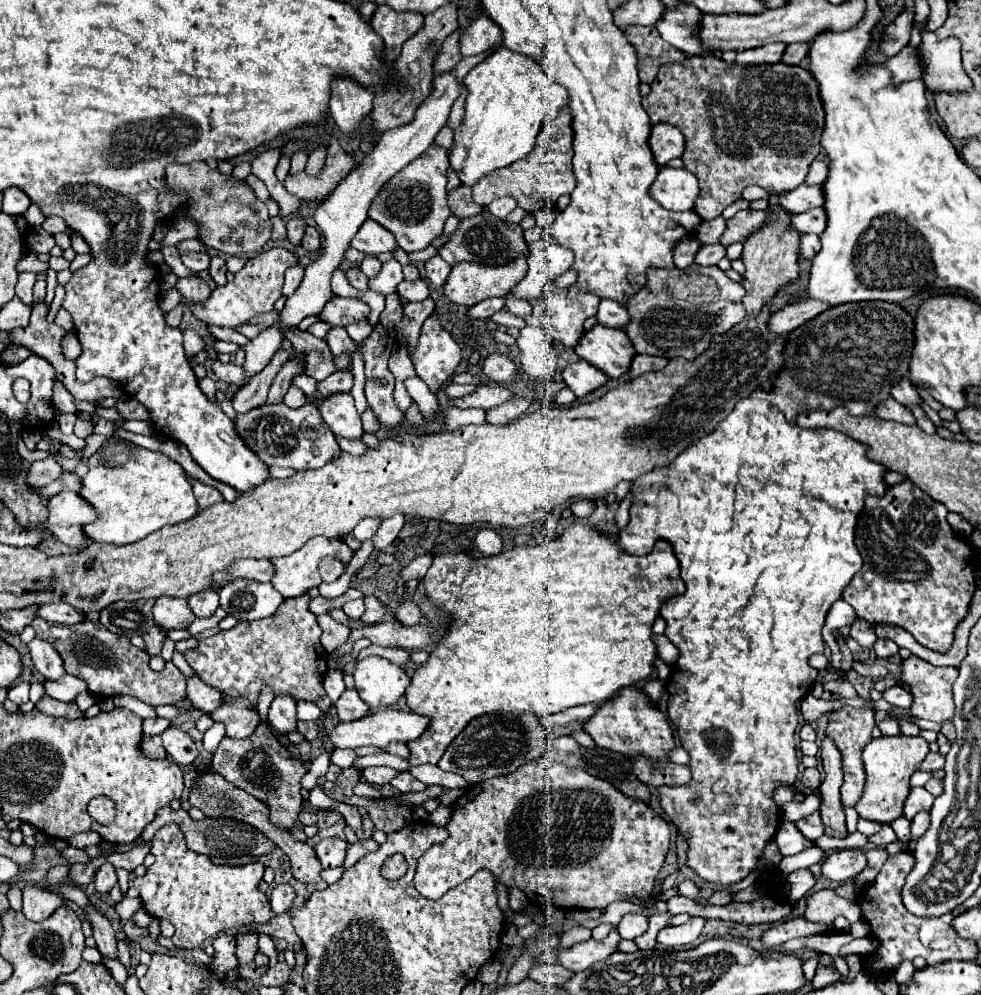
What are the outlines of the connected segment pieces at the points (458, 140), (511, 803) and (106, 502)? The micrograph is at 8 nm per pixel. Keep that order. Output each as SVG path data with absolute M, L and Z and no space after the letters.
M502 45L464 77L464 85L468 89L466 115L462 129L454 131L450 165L470 187L484 175L526 157L534 149L544 121L568 105L566 89L544 75L532 57L512 53Z
M542 761L526 763L510 775L492 777L488 781L482 781L480 785L466 787L464 795L452 807L452 817L450 817L446 829L450 831L450 837L444 843L430 847L418 861L414 885L428 899L440 899L452 887L460 885L470 875L474 875L478 869L488 869L488 871L494 873L498 883L502 883L506 887L522 889L530 901L536 903L545 903L546 901L546 903L552 903L554 907L560 907L560 909L604 909L612 901L628 901L628 903L640 905L640 903L648 903L652 899L652 889L654 889L656 875L658 875L658 871L660 871L660 867L666 859L666 853L670 849L670 825L660 815L656 815L646 803L632 801L632 799L620 795L620 791L616 791L616 787L612 787L610 783L604 783L602 779L596 779L594 775L588 775L584 769L572 769L572 767L558 765L558 763L544 765Z
M110 437L88 459L88 469L88 475L82 477L84 489L80 495L98 511L98 519L84 527L92 541L112 545L136 543L164 525L184 523L198 513L188 473L160 451L150 451L122 437Z

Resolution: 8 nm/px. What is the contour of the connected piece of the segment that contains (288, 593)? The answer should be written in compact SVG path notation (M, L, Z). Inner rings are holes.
M314 537L294 555L272 559L276 565L276 575L272 579L272 585L284 597L300 597L310 587L318 587L322 583L318 565L324 557L336 557L342 563L348 563L352 555L354 551L342 539L330 541L326 537Z

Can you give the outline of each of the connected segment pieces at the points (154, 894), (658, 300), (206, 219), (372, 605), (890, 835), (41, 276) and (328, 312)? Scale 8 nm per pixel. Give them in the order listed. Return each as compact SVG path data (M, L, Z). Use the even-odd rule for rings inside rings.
M176 823L164 825L154 835L152 855L156 863L148 867L146 875L134 879L134 887L152 917L168 919L176 927L172 941L178 949L196 949L206 939L216 939L228 929L264 925L270 921L270 899L258 889L265 869L261 862L236 867L216 865L208 855L188 849L184 831Z
M690 265L686 269L648 269L648 287L628 299L632 321L626 333L636 353L666 357L666 359L696 359L712 343L714 335L730 331L746 317L742 283L732 281L720 267Z
M204 161L188 165L174 163L166 169L166 179L172 191L188 193L186 213L200 223L200 239L208 247L214 247L220 253L246 257L262 251L262 247L270 241L272 221L268 215L268 207L266 203L256 199L256 195L246 183L236 181L234 177L220 175L216 169L210 169Z
M364 597L366 601L366 611L362 615L362 621L366 625L372 625L372 623L378 623L384 619L384 613L386 613L386 607L382 601L378 601L376 597Z
M882 825L882 829L876 835L872 835L868 841L874 843L876 847L886 847L888 843L898 841L898 837L896 837L896 833L894 833L894 829L890 825Z
M38 273L36 285L34 285L34 303L44 301L46 297L46 273Z
M334 297L330 303L320 313L320 319L330 323L330 325L342 325L348 327L352 323L364 321L370 315L370 307L360 301L360 299L344 299L344 297Z

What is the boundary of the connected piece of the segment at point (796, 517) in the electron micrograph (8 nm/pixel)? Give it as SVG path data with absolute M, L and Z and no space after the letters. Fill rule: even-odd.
M868 301L868 303L844 303L844 305L830 307L824 313L816 315L816 319L810 319L802 327L796 327L794 331L788 333L788 343L782 351L784 367L780 369L778 375L772 377L774 379L772 389L766 391L758 387L746 399L736 403L734 411L716 427L712 435L706 435L698 443L688 447L668 467L656 467L654 471L634 479L634 489L632 489L634 503L630 509L628 525L618 533L620 547L632 555L644 555L652 551L656 539L670 541L680 561L680 575L686 583L686 593L678 597L670 597L660 607L660 615L666 619L666 625L668 625L666 637L680 649L680 659L666 685L670 695L668 717L676 725L684 749L690 753L692 781L688 781L682 787L660 787L658 789L660 803L666 815L672 819L672 823L678 829L682 829L682 833L688 837L688 865L698 873L698 877L702 877L708 883L728 887L732 883L742 881L758 865L762 849L766 847L768 841L772 841L780 825L780 809L770 797L776 787L774 785L776 781L794 783L798 775L798 759L794 749L794 731L798 725L798 703L804 699L804 695L810 693L810 687L818 677L818 669L810 667L808 659L814 653L824 653L822 627L826 623L826 615L832 603L842 597L842 591L852 581L854 573L858 573L862 567L862 557L858 553L854 537L856 537L856 523L858 523L860 511L864 509L864 499L880 497L884 495L884 489L888 489L884 481L884 475L888 473L888 469L882 463L868 459L866 445L850 439L840 431L798 427L796 417L804 411L814 411L814 409L832 411L836 407L846 407L850 415L856 415L856 417L872 415L882 401L892 397L890 395L892 387L902 377L908 377L914 343L916 343L914 317L896 303Z

